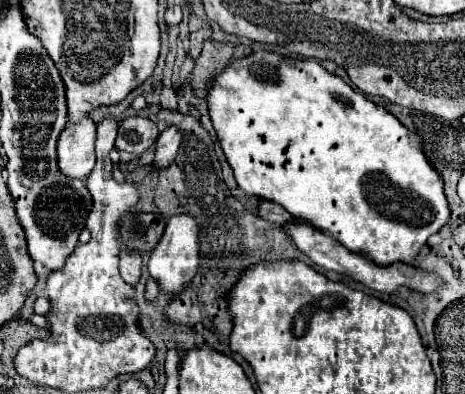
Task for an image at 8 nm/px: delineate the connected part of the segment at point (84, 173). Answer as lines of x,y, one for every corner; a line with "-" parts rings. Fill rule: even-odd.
90,116
76,124
66,124
58,138
58,166
70,178
86,180
96,164
94,156
96,122

